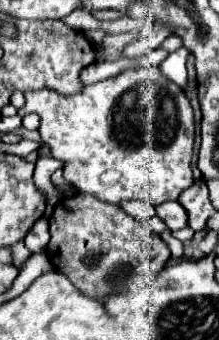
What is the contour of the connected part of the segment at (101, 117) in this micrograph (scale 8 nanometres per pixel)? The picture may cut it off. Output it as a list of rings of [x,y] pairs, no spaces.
[[[132,68],[114,78],[84,86],[72,96],[60,96],[60,92],[42,88],[36,92],[28,90],[24,98],[26,104],[20,108],[20,114],[40,114],[42,142],[48,144],[50,154],[64,164],[64,178],[78,190],[110,204],[138,198],[156,206],[166,202],[164,198],[178,198],[182,190],[194,184],[194,174],[190,168],[194,142],[192,106],[186,94],[174,82],[168,82],[158,68]]]

